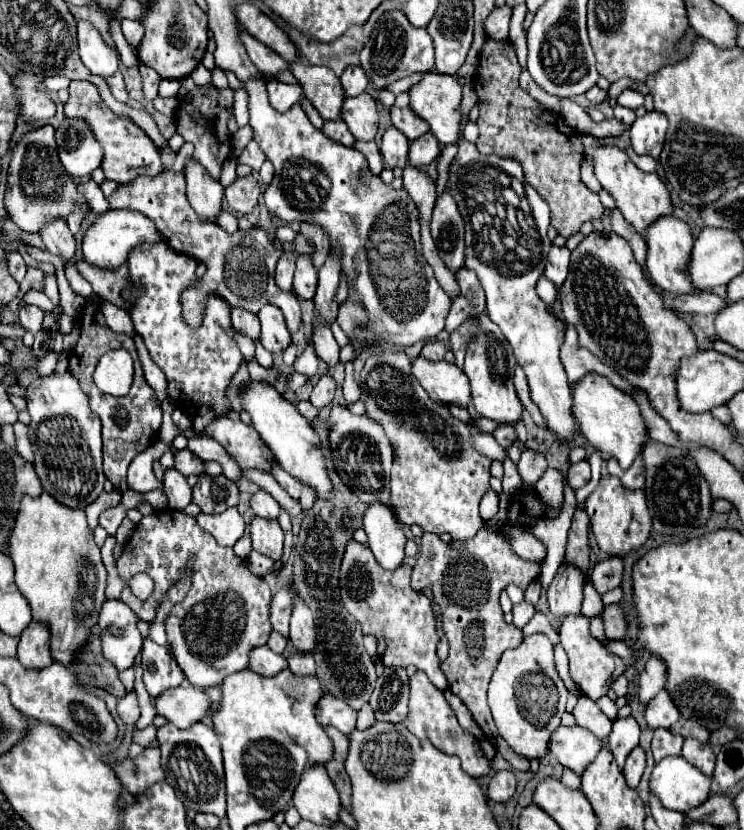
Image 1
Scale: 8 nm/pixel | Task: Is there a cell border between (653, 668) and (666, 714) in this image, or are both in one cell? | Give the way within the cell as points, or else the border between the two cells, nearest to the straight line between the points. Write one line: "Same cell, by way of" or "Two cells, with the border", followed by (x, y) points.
Two cells, with the border (647, 705), (649, 704), (649, 701), (652, 701), (653, 697), (656, 697), (662, 691), (662, 688), (664, 688)

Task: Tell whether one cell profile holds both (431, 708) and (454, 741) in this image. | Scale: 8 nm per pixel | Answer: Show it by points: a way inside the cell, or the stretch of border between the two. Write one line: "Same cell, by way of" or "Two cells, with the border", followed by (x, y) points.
Same cell, by way of (448, 724)

